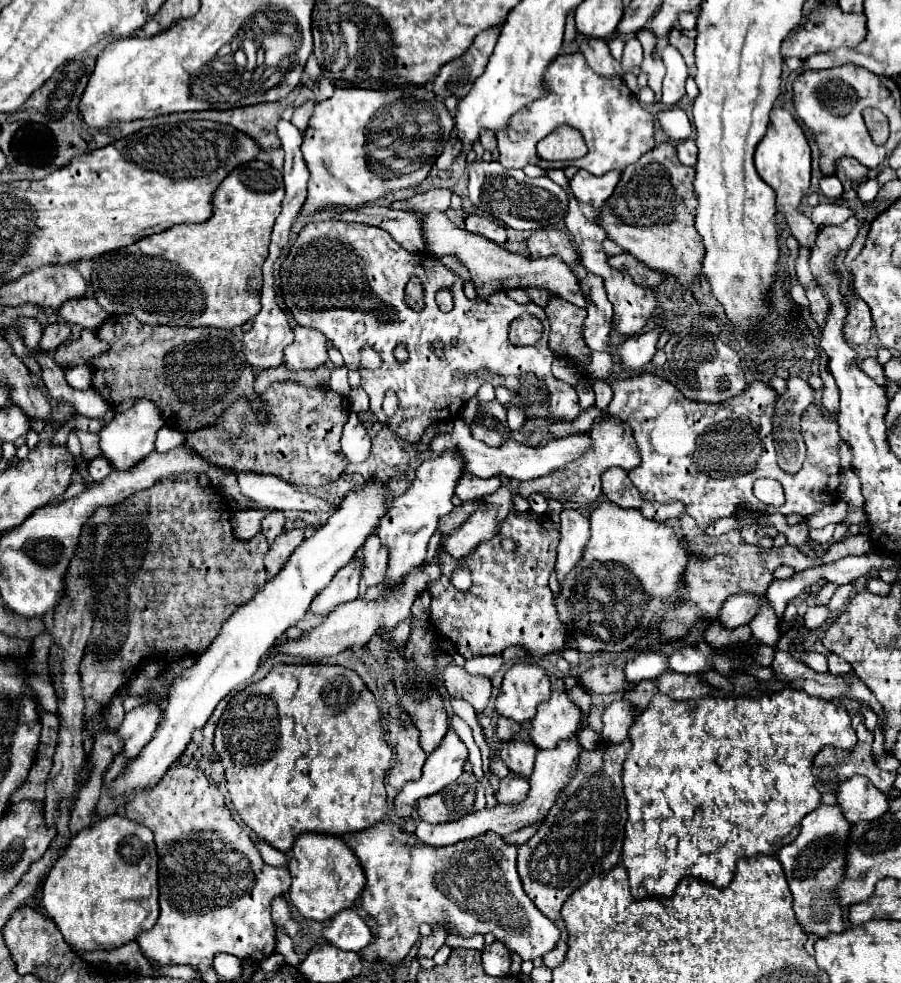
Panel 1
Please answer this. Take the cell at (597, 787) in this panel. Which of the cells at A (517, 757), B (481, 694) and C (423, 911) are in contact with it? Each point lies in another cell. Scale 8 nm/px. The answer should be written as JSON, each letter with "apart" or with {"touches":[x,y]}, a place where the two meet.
{"A":"apart","B":"apart","C":{"touches":[536,906]}}

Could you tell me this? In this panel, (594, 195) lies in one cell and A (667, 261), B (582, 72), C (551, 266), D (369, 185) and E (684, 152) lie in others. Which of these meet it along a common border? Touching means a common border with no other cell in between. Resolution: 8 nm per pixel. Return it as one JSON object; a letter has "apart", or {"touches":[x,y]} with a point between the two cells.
{"A":{"touches":[612,191]},"B":{"touches":[601,174]},"C":"apart","D":"apart","E":"apart"}

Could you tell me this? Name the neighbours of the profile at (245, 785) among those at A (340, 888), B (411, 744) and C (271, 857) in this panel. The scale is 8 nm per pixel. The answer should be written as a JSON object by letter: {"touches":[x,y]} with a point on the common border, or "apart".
{"A":{"touches":[313,832]},"B":{"touches":[391,751]},"C":{"touches":[273,846]}}

